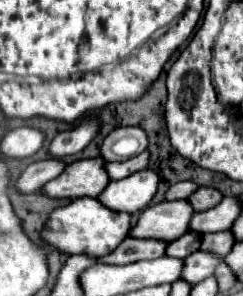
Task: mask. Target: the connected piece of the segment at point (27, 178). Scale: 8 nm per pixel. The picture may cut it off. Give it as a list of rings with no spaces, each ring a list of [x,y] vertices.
[[[46,158],[46,160],[38,160],[38,162],[32,162],[24,172],[22,176],[18,178],[16,186],[20,192],[28,194],[28,192],[36,192],[40,190],[46,182],[54,180],[56,176],[60,176],[64,172],[66,164],[58,158]]]

